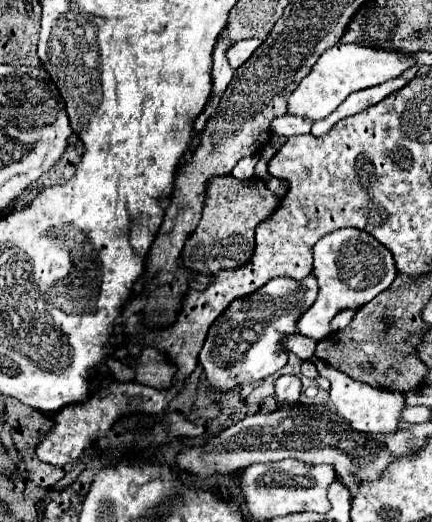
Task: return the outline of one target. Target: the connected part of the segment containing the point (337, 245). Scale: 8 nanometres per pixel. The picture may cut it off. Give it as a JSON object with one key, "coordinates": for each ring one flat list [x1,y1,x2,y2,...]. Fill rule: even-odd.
{"coordinates":[[355,227,337,229,333,233,323,235,313,247,313,275,319,283,319,295,315,303,299,317,297,333,307,335,315,341,321,341,331,333,329,321,343,309,359,309,385,291,393,279,397,277,393,255,385,245,381,245,367,231,359,231]]}

